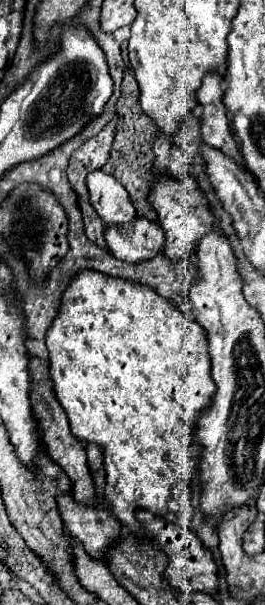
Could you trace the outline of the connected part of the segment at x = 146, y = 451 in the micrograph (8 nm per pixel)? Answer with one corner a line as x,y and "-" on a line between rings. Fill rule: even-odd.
83,269
81,273
77,273
77,277
73,277
73,281
69,281
65,293
61,293
61,313
57,313
51,327
47,329
45,345
49,351
49,375
55,385
55,395
69,417
73,437
77,437
81,441
97,443
99,447
103,447
105,475
107,475
107,479
105,479
107,485
105,485
103,497
105,497
107,505
111,507
113,515
121,523
129,525
139,537
145,537
145,535
135,519
135,509
149,509
155,515
167,516
168,521
177,523
183,529
190,529
195,512
191,501
191,486
193,485
191,479
196,479
197,459
195,457
199,455
199,449
193,445
193,427
195,427
195,419
199,417
199,413
209,407
209,397
215,391
215,383
209,375
211,363
209,363
209,355
207,355
205,329
201,329
201,325
197,325
197,321
187,321
187,317
175,305
165,301
165,297
161,297
155,289
149,289
149,285
137,285
135,281
121,281
119,277
109,277
109,275
97,273
93,269

